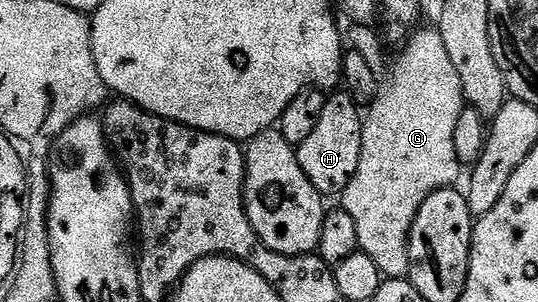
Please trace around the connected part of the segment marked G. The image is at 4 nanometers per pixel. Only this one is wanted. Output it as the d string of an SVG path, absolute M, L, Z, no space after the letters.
M352 25L346 33L351 48L366 55L366 63L379 75L379 85L375 99L366 109L362 155L358 171L344 188L342 208L350 211L354 219L359 252L370 255L388 279L407 278L408 236L418 207L434 191L456 183L462 172L454 155L454 126L466 107L462 79L458 79L458 67L446 52L439 28L419 29L403 42L404 50L385 73L388 61L375 28Z

